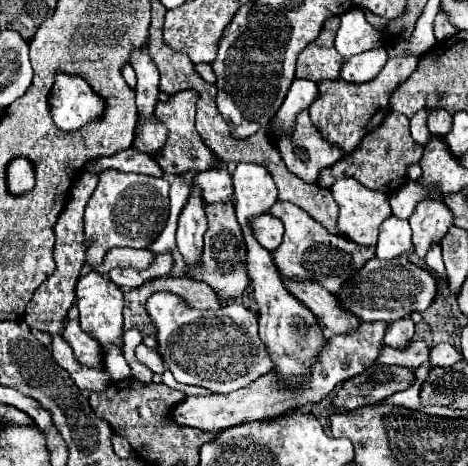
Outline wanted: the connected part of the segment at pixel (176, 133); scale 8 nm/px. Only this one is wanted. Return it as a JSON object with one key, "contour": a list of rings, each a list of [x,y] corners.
{"contour":[[[179,91],[179,93],[171,95],[167,103],[159,103],[157,109],[155,109],[157,117],[169,129],[167,143],[165,143],[163,151],[155,157],[155,161],[169,175],[175,175],[175,171],[179,171],[179,173],[207,171],[213,163],[217,163],[213,153],[205,147],[205,143],[201,141],[199,133],[195,131],[195,103],[197,103],[197,99],[199,99],[199,95],[195,95],[195,91]]]}

